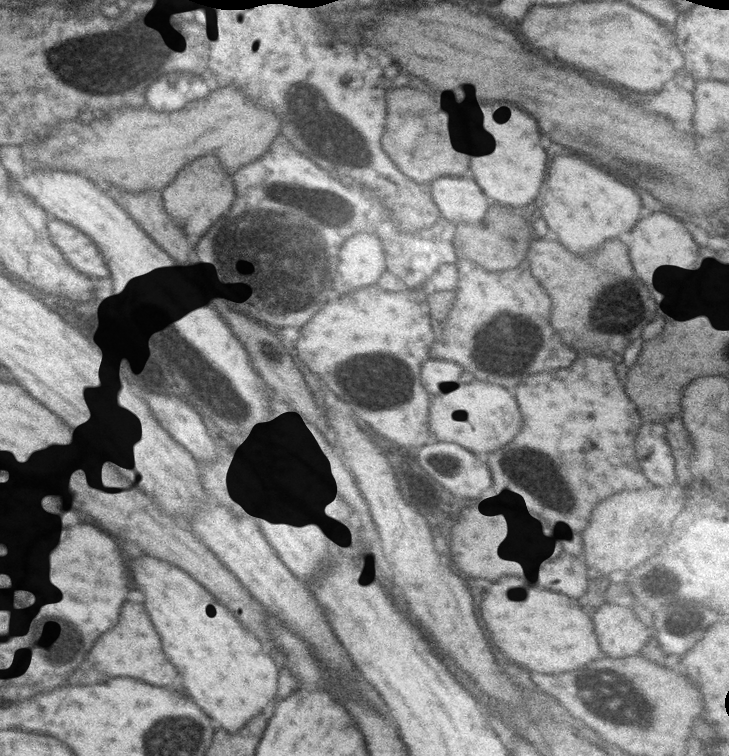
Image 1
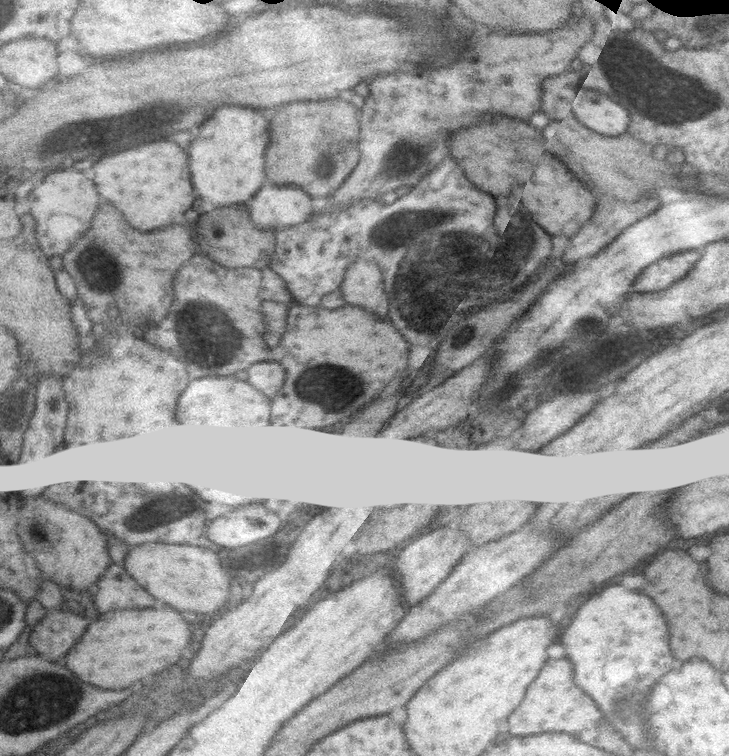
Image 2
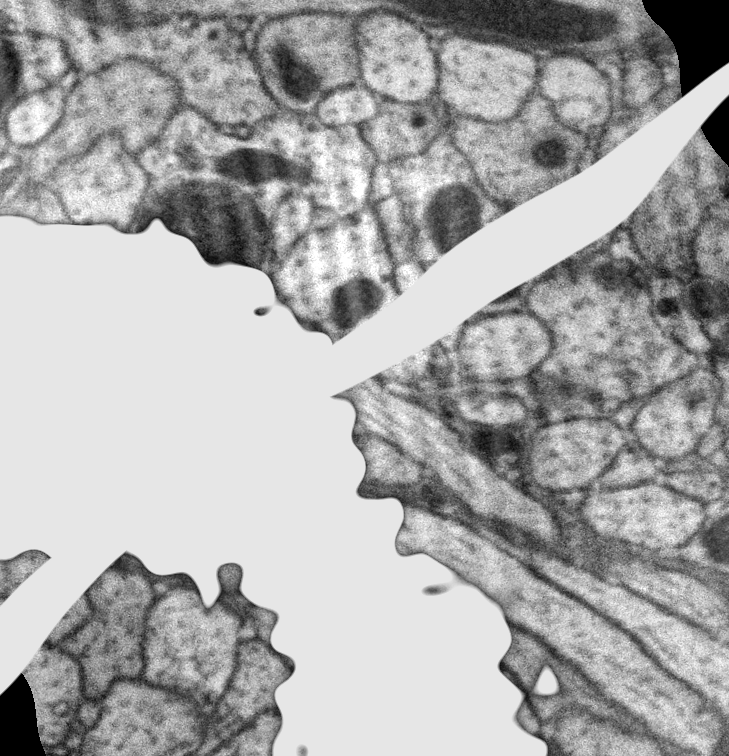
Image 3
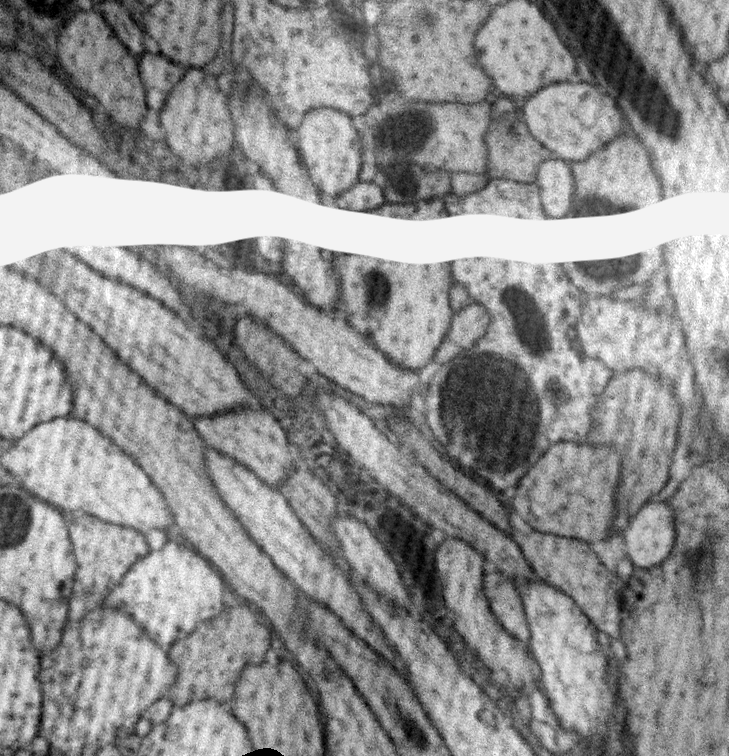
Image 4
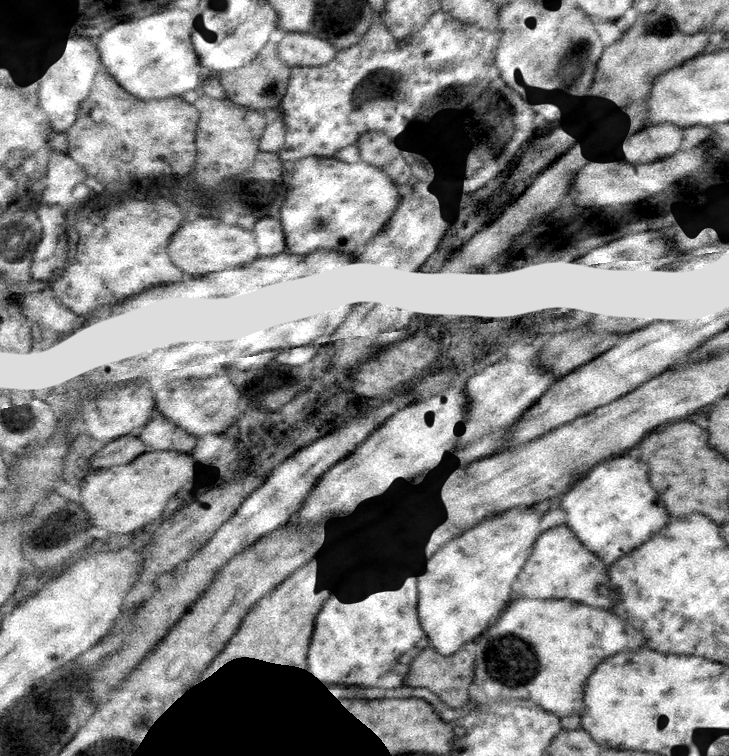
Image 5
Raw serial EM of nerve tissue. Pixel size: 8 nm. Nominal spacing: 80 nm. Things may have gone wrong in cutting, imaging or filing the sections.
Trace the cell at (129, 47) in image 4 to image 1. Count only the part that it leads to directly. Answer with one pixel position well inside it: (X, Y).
(619, 634)

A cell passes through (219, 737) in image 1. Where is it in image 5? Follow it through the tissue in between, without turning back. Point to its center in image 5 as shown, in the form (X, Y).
(451, 676)

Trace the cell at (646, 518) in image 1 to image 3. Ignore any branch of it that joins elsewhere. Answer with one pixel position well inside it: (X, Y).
(674, 418)

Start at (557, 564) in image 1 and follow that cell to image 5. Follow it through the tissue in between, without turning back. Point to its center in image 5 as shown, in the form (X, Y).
(162, 435)

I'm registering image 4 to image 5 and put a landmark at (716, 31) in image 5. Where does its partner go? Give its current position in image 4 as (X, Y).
(629, 661)

